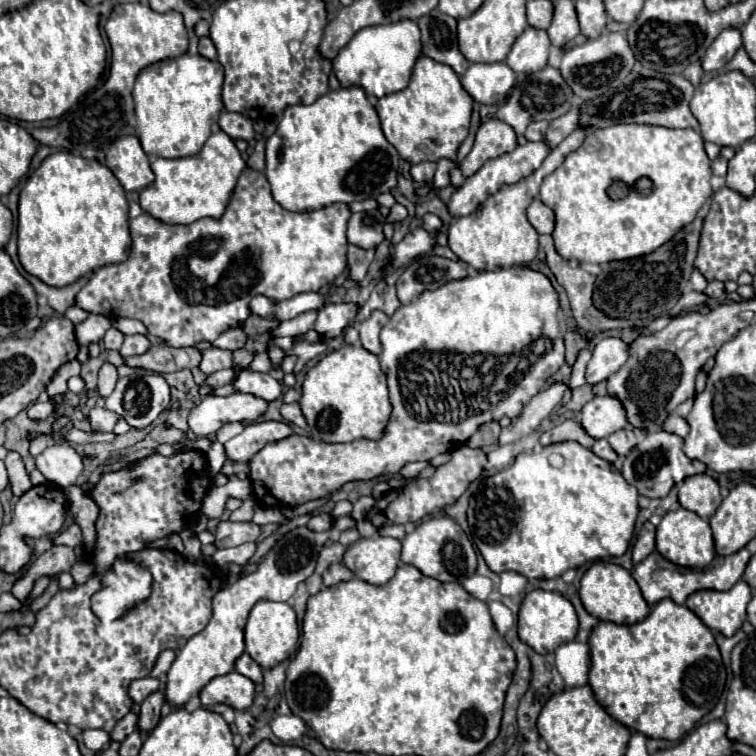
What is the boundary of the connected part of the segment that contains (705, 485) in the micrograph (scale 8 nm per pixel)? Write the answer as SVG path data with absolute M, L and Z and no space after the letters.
M707 473L687 477L679 489L679 503L707 521L721 503L719 483Z

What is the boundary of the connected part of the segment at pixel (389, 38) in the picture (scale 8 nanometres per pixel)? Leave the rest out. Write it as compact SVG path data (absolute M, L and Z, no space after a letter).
M401 19L397 23L365 27L339 51L333 59L333 73L337 75L341 87L361 87L369 97L383 97L401 91L409 85L411 69L415 59L421 55L419 27L411 19Z

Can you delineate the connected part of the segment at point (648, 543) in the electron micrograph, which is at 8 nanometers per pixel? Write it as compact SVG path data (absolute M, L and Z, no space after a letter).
M645 521L643 529L637 535L635 547L633 547L633 563L635 565L641 563L653 549L655 549L655 527L649 521Z

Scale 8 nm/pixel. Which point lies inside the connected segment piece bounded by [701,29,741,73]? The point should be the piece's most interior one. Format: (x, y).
(725, 45)

